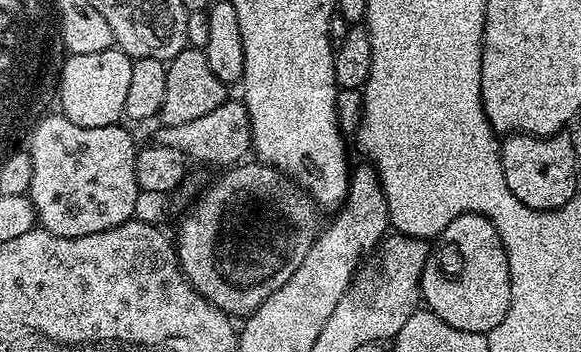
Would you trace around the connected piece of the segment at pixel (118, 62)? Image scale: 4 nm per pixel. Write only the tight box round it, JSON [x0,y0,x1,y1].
[59,49,134,128]

